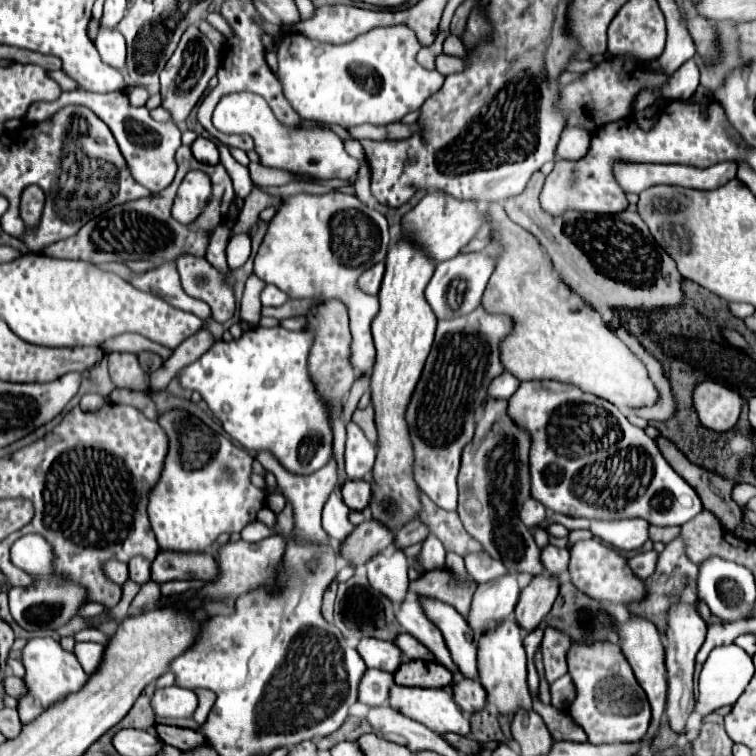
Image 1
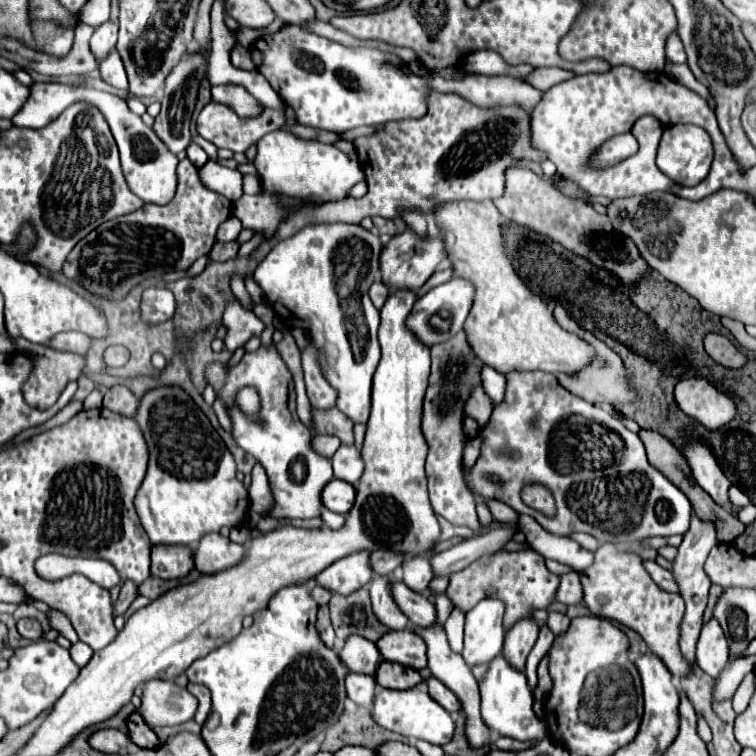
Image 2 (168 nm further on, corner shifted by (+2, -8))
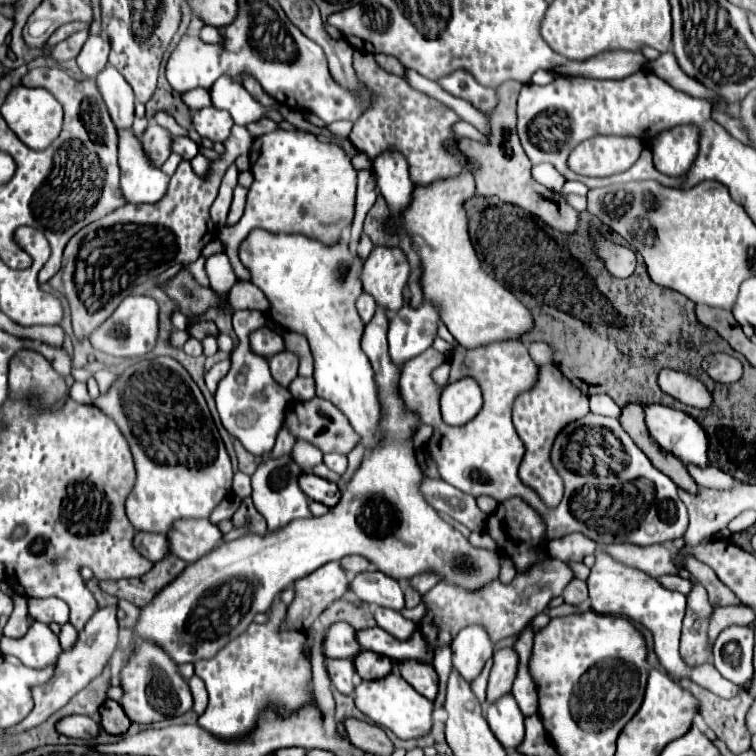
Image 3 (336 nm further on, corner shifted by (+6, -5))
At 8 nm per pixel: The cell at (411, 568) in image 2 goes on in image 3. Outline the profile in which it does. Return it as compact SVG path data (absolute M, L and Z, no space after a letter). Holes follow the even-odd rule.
M403 580L403 592L405 592L405 600L407 600L407 608L413 608L419 604L421 594L409 584L409 580Z

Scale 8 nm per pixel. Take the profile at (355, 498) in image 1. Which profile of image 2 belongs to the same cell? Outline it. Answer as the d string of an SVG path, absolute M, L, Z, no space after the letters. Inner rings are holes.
M331 479L325 489L321 491L321 501L327 509L335 511L335 513L349 513L349 509L353 507L355 501L355 489L353 485L341 481L341 479Z

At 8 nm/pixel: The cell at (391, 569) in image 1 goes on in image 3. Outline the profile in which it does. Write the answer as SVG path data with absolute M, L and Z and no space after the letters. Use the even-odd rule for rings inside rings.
M375 608L375 622L379 628L383 628L385 632L397 636L397 638L409 638L409 634L413 632L413 622L403 618L401 612L397 610L389 610L389 608Z

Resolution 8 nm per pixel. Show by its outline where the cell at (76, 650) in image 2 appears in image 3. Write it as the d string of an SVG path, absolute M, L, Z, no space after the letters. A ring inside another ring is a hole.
M65 624L65 626L61 628L59 640L61 640L61 648L63 648L63 650L73 648L75 642L77 642L77 630L75 630L71 624Z

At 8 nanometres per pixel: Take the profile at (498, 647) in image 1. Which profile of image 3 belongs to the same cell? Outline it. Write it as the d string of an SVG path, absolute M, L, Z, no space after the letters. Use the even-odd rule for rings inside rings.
M503 694L499 700L485 706L485 718L495 738L503 744L503 748L513 750L523 742L525 726L523 712L519 710L513 694Z

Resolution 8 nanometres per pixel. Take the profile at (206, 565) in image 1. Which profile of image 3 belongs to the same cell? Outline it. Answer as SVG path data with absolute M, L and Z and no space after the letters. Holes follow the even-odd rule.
M139 532L135 534L135 542L133 542L139 550L141 556L145 556L147 560L151 560L153 564L155 562L161 562L163 558L167 558L171 552L169 552L169 540L165 534L145 534L145 532Z

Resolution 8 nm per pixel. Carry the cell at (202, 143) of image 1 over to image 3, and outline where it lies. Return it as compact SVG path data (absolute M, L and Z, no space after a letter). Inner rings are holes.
M175 138L173 140L173 152L177 152L179 156L183 156L185 160L191 160L197 156L199 148L191 138Z

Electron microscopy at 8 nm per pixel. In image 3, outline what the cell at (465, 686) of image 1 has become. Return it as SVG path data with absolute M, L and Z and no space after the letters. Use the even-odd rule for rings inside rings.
M397 662L397 668L401 672L401 676L427 700L435 700L437 692L439 692L439 678L435 668L429 666L421 666L421 662Z

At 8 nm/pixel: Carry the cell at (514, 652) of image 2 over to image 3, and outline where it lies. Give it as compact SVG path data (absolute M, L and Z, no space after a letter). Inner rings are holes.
M507 646L495 652L487 686L487 702L489 698L497 698L497 694L505 694L505 690L511 690L513 680L517 678L517 668L519 668L519 656L515 648Z

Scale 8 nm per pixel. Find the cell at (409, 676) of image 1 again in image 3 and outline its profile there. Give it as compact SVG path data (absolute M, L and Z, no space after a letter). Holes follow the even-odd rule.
M369 652L357 654L357 660L353 660L353 662L357 666L357 674L363 680L379 680L379 678L385 678L395 668L395 662L391 658L385 658L381 654L369 654Z

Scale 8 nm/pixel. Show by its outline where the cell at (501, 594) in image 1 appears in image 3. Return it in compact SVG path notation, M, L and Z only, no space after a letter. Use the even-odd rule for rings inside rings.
M481 624L465 626L455 640L453 648L453 668L465 676L465 680L473 680L483 670L485 662L493 656L495 644L489 638L489 632Z

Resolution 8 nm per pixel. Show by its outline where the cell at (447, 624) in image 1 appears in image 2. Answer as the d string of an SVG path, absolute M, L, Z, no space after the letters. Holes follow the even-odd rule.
M393 581L393 599L415 627L429 627L435 623L435 605L421 593L411 591L403 581Z

